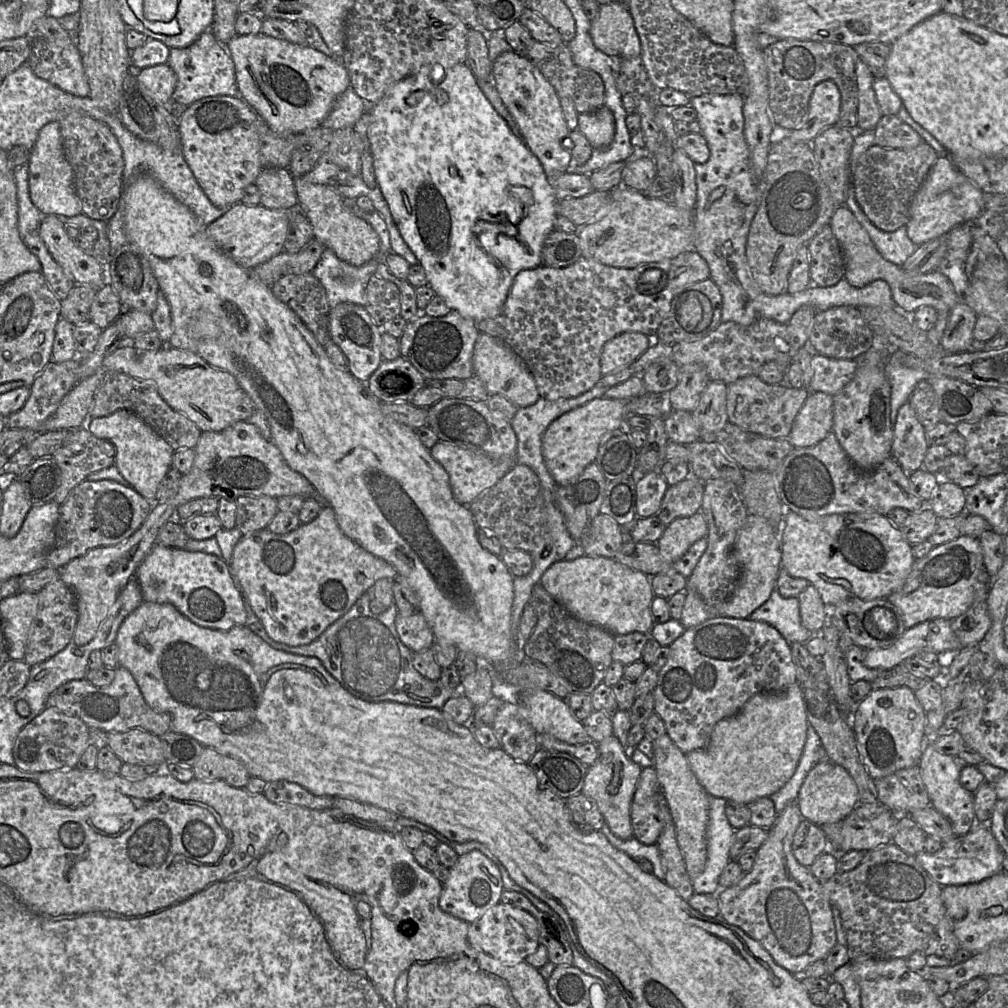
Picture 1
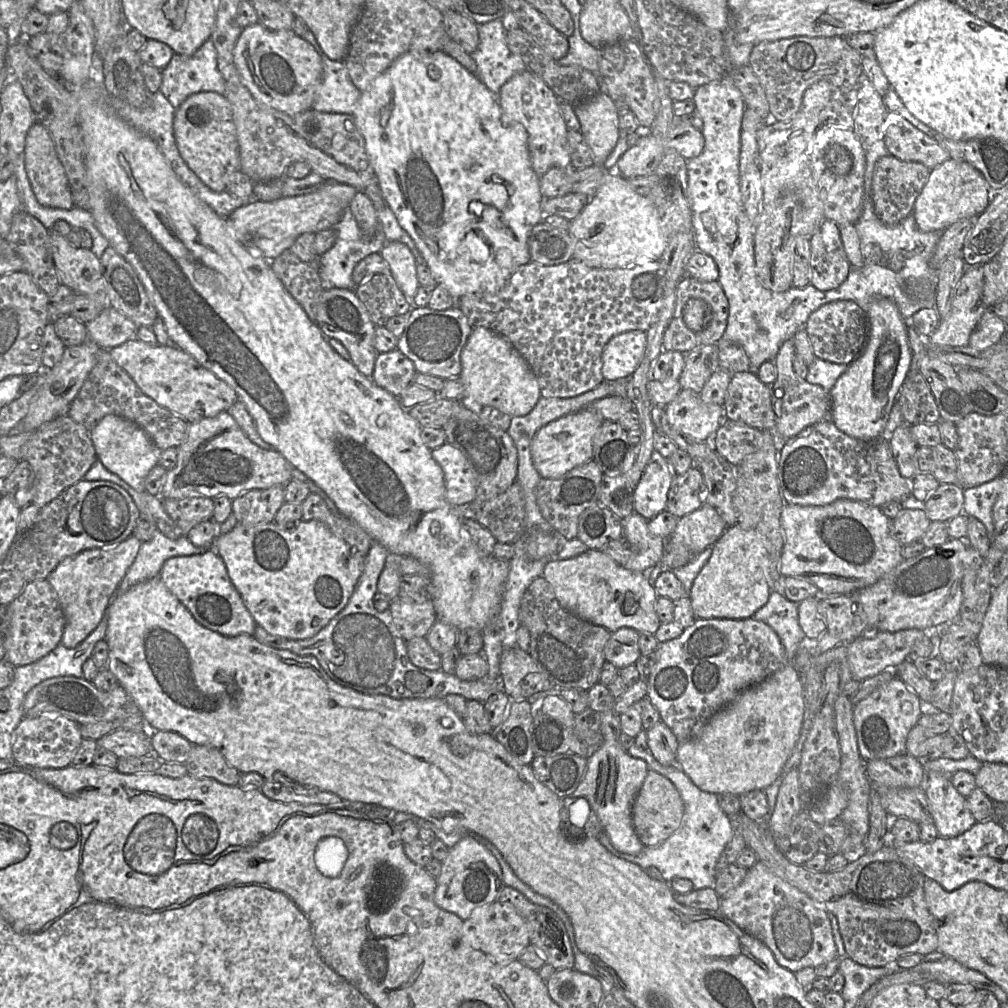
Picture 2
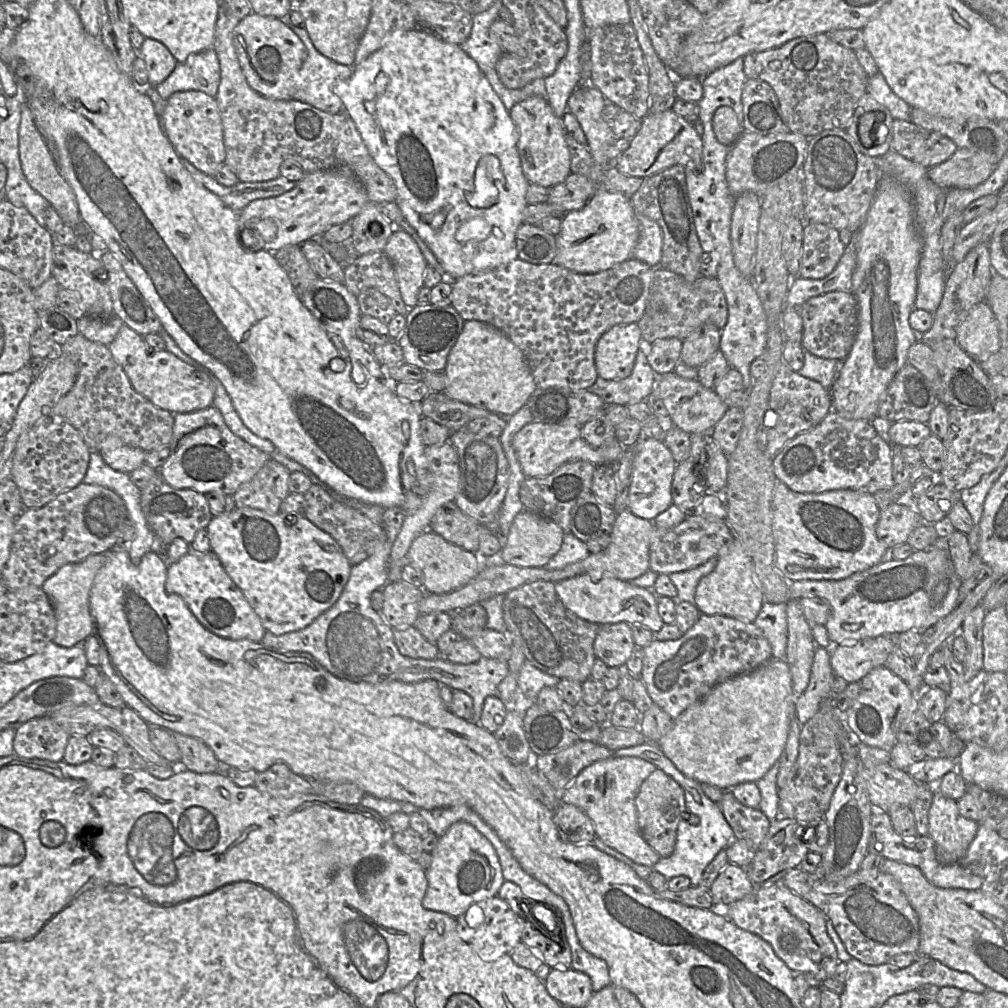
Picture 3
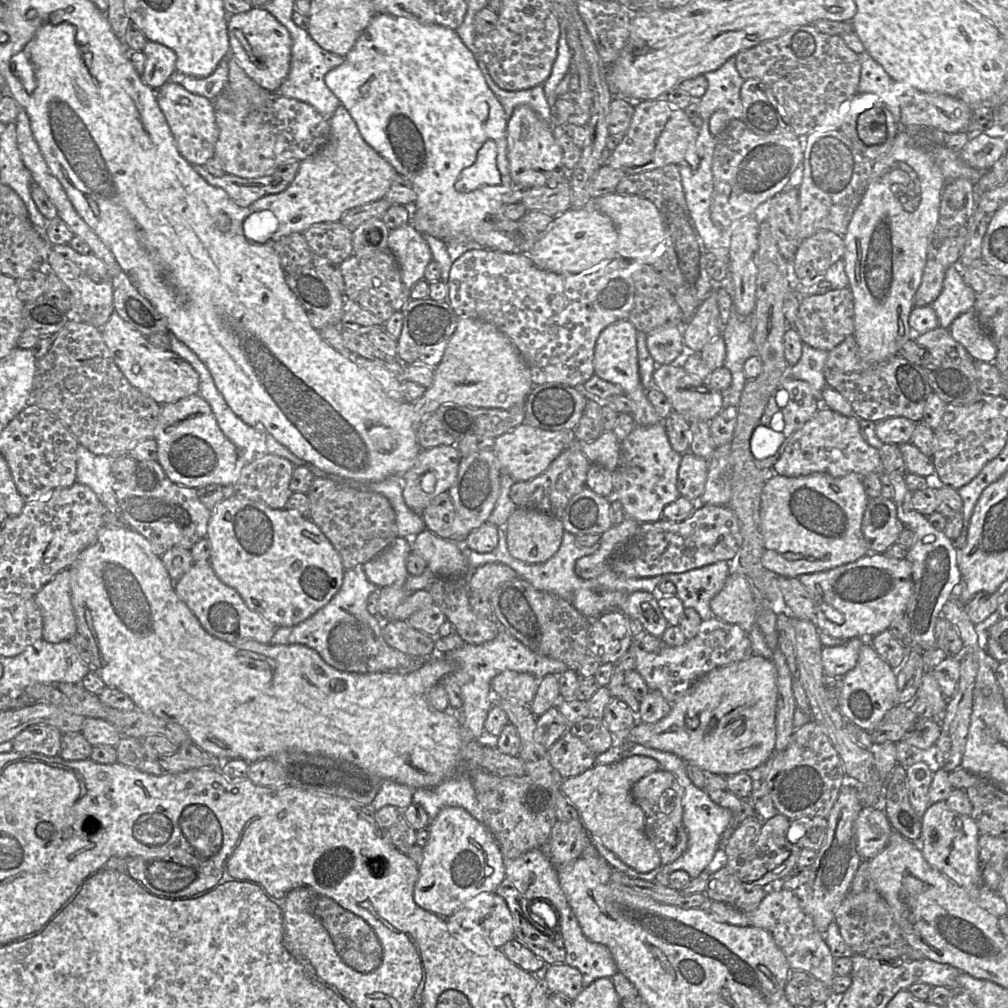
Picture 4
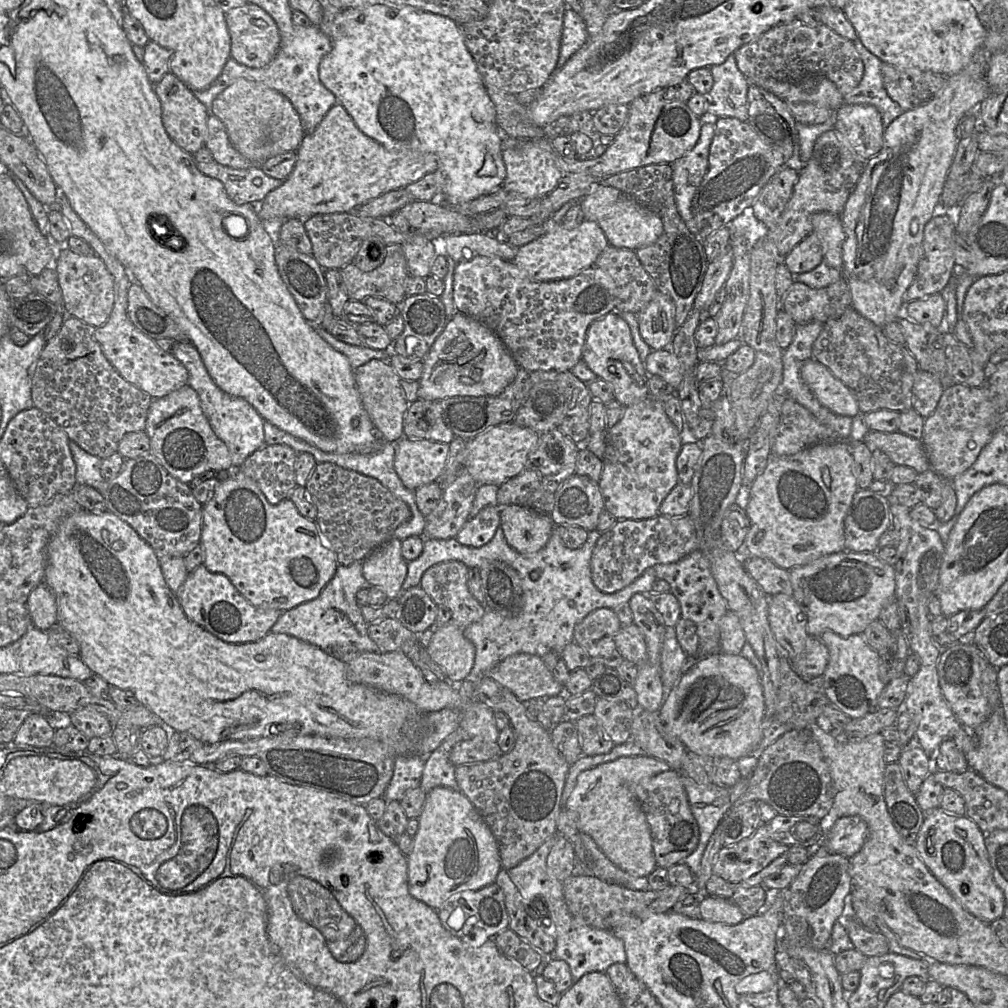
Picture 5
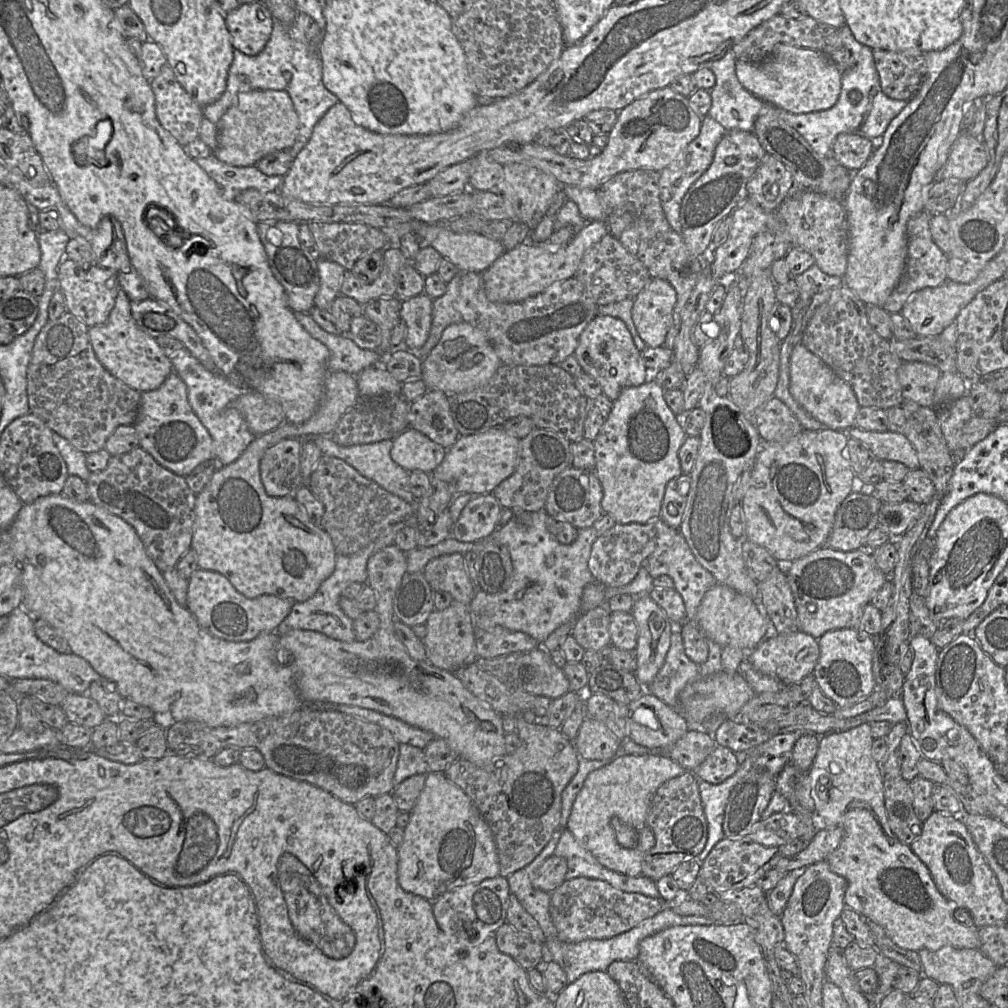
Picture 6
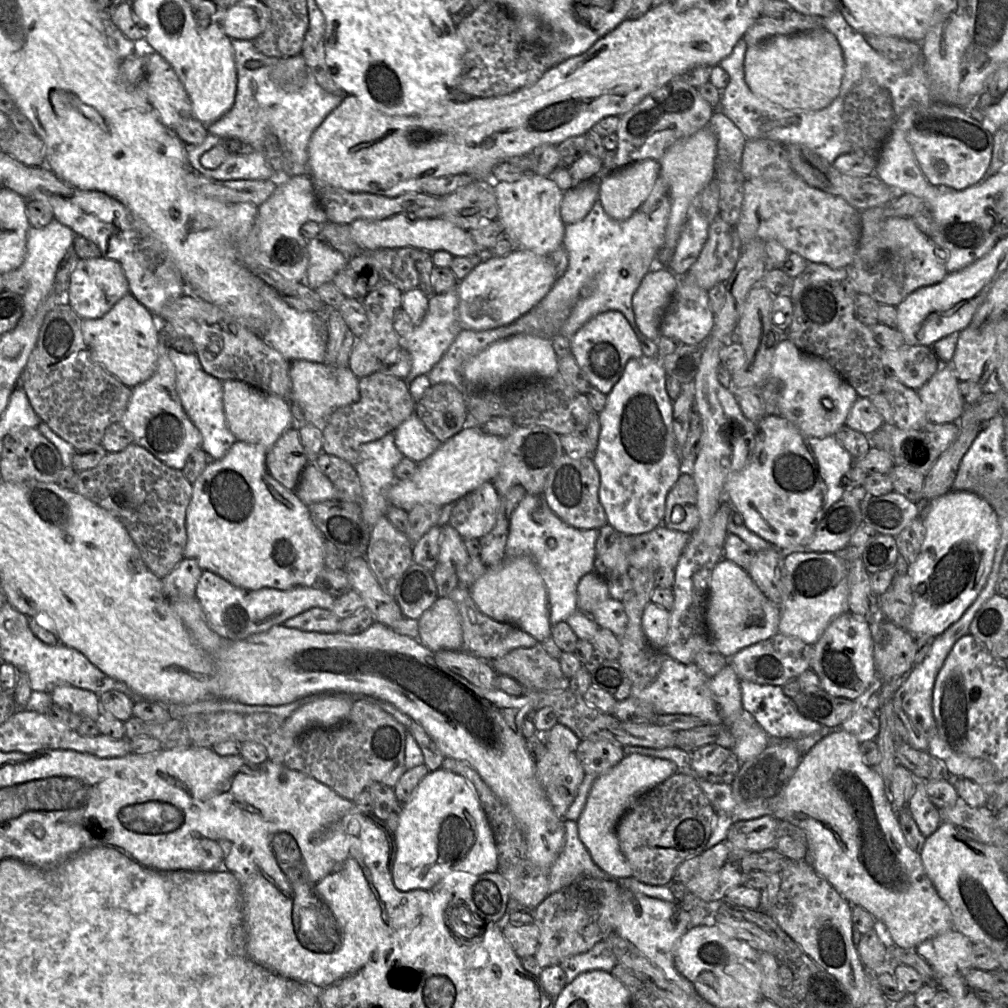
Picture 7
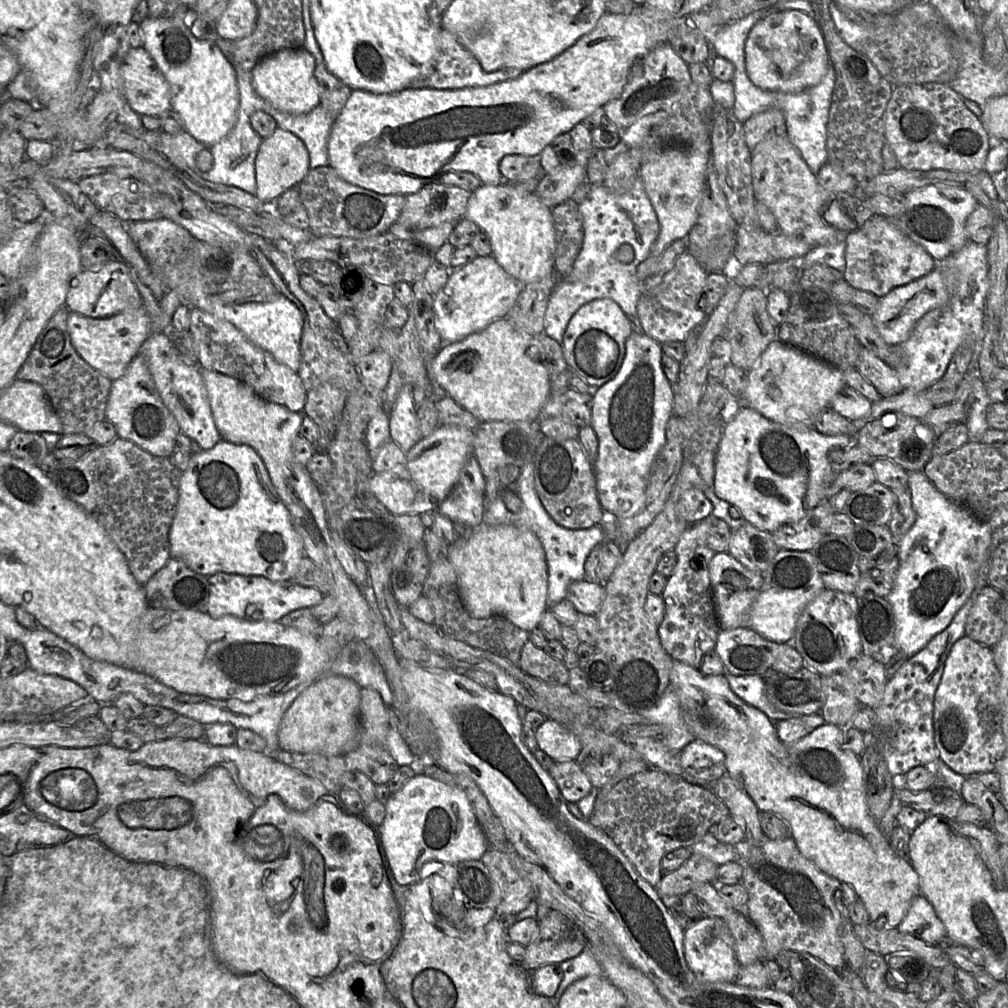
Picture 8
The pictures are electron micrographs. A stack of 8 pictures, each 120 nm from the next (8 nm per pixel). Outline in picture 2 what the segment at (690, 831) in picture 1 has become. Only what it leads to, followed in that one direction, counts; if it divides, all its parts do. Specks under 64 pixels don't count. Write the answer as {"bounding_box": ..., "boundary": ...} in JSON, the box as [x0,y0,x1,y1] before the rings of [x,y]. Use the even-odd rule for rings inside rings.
{"bounding_box":[647,720,679,765],"boundary":[[[660,720],[647,731],[649,751],[662,765],[676,764],[679,740],[671,729]]]}

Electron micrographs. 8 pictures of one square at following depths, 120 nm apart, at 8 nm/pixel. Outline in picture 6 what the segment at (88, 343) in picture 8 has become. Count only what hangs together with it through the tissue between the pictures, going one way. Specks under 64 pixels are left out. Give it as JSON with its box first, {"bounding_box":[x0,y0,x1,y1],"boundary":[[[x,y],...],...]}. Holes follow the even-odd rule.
{"bounding_box":[88,289,173,391],"boundary":[[[119,289],[113,309],[107,319],[88,327],[88,336],[99,362],[115,378],[139,391],[152,391],[161,386],[173,372],[173,365],[156,339],[144,332],[132,316],[131,300]]]}

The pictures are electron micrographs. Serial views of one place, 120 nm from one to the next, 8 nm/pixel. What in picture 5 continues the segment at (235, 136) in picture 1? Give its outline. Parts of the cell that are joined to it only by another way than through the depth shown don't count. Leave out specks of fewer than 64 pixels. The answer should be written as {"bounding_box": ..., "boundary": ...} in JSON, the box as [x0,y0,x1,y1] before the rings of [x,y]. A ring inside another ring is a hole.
{"bounding_box":[154,71,210,155],"boundary":[[[171,71],[154,85],[154,90],[162,107],[162,123],[168,136],[182,150],[193,155],[205,146],[207,135],[207,119],[210,115],[208,108],[201,103],[190,90]]]}

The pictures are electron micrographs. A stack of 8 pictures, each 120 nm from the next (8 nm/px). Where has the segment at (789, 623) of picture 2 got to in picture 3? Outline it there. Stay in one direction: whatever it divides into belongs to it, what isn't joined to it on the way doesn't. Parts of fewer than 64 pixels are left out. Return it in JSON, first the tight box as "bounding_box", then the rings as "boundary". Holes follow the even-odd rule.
{"bounding_box":[753,602,788,659],"boundary":[[[764,602],[753,622],[764,634],[772,649],[773,659],[785,659],[788,642],[786,603]]]}

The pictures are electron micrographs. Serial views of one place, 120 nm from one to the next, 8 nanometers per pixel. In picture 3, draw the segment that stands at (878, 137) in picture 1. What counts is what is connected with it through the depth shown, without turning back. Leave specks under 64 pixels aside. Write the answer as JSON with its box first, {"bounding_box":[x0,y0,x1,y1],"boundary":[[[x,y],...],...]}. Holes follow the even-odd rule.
{"bounding_box":[891,119,958,169],"boundary":[[[894,119],[893,133],[891,150],[927,169],[946,161],[958,149],[947,136],[912,121]]]}

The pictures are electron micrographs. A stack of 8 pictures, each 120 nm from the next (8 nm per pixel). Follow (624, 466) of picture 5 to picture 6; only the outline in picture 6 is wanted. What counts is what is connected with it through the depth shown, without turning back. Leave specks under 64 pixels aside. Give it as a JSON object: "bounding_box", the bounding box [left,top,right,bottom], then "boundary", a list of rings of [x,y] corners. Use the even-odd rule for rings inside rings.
{"bounding_box":[594,377,686,524],"boundary":[[[651,377],[642,385],[625,388],[620,393],[619,397],[613,401],[612,410],[609,416],[604,419],[601,430],[594,441],[595,472],[601,483],[603,491],[601,502],[602,510],[604,513],[610,515],[615,520],[616,524],[646,524],[660,518],[666,486],[671,480],[677,478],[681,474],[678,452],[686,438],[686,434],[682,429],[680,418],[678,418],[667,405],[664,393],[665,391],[662,387]]]}

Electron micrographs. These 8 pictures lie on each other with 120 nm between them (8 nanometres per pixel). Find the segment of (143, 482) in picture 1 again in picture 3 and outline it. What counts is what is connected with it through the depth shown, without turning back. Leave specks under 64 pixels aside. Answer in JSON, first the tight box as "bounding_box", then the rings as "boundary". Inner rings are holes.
{"bounding_box":[98,435,145,474],"boundary":[[[108,435],[98,452],[108,466],[122,473],[129,474],[145,463],[144,450],[126,445],[115,435]]]}

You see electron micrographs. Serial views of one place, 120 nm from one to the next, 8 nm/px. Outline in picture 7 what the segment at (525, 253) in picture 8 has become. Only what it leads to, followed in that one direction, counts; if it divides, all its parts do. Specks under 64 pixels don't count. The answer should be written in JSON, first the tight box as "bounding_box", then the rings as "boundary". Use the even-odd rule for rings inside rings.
{"bounding_box":[492,173,566,257],"boundary":[[[527,173],[514,182],[492,181],[498,204],[497,220],[516,248],[547,257],[563,246],[566,225],[561,218],[563,192],[550,178]]]}

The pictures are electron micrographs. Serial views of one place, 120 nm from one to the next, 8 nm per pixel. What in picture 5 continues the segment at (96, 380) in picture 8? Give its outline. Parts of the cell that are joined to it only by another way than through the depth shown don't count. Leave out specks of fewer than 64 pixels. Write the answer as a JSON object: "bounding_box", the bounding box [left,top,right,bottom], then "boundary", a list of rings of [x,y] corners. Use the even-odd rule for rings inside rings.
{"bounding_box":[32,316,153,459],"boundary":[[[73,316],[66,317],[57,335],[50,341],[46,342],[40,354],[34,375],[32,377],[32,399],[34,407],[40,409],[49,417],[51,417],[64,430],[64,432],[68,435],[71,441],[74,441],[86,452],[94,456],[97,456],[100,459],[105,459],[113,455],[114,453],[118,452],[119,443],[126,433],[145,431],[147,415],[153,398],[150,397],[150,395],[138,389],[137,387],[135,387],[134,385],[132,385],[131,383],[127,382],[113,368],[113,366],[110,364],[110,362],[103,354],[100,344],[95,339],[94,335],[95,329],[96,329],[95,327],[84,323],[83,321],[77,319],[76,317]]]}

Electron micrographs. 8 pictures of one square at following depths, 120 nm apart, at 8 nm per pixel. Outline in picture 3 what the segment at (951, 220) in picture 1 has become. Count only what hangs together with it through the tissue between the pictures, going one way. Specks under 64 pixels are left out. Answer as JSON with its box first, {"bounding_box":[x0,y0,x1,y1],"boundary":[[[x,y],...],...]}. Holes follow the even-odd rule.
{"bounding_box":[927,148,994,189],"boundary":[[[958,148],[949,159],[930,167],[927,174],[940,187],[970,189],[986,181],[994,168],[982,154]]]}

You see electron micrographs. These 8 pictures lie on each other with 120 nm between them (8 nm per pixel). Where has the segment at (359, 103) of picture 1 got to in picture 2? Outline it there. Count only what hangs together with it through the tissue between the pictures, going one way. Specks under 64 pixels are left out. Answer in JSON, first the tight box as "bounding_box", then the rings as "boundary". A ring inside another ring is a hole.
{"bounding_box":[312,54,361,115],"boundary":[[[320,54],[320,57],[323,74],[312,108],[319,112],[352,115],[361,92],[351,81],[344,61],[332,60],[326,54]]]}

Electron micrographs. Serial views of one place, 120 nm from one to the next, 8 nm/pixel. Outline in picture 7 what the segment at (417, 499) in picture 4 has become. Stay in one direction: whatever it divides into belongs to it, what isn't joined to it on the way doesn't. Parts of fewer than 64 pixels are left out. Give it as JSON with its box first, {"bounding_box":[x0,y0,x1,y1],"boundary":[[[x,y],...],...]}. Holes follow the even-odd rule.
{"bounding_box":[394,413,441,464],"boundary":[[[415,413],[402,422],[394,434],[395,445],[399,451],[417,464],[433,454],[441,445]]]}

